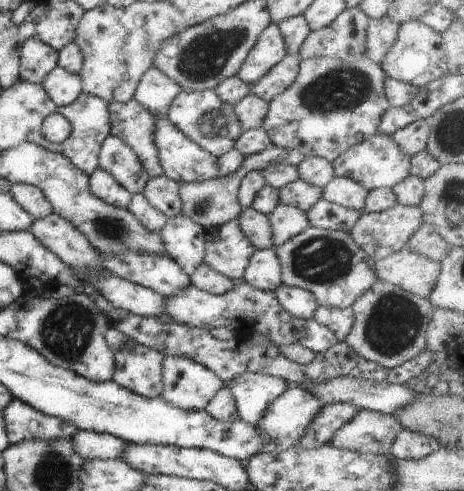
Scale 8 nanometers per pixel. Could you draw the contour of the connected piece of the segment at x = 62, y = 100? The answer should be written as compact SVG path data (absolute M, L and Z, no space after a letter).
M60 67L54 68L44 77L43 87L48 98L59 107L72 104L83 92L81 76Z

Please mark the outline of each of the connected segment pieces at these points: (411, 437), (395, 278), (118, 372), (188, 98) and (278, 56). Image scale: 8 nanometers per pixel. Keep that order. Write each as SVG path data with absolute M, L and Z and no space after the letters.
M402 429L392 443L391 456L396 460L420 460L441 447L434 437Z
M406 247L376 262L375 273L381 281L393 284L420 298L428 299L428 296L432 294L432 288L436 286L438 276L440 276L440 263L429 258L424 258L424 256L420 256L419 254L414 254L412 250Z
M114 327L107 329L105 339L107 346L113 352L115 362L113 381L122 388L135 392L144 398L156 399L160 397L160 392L162 392L163 356L152 348L146 348L146 346L134 342Z
M182 91L168 108L167 119L193 140L200 148L220 158L234 149L234 144L241 135L235 107L225 103L215 91Z
M270 23L251 48L237 77L246 84L256 84L271 68L284 60L286 55L285 38L281 35L280 27Z

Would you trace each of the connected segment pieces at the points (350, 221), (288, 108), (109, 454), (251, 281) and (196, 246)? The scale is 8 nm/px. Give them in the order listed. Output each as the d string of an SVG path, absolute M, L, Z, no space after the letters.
M321 198L306 212L306 216L312 227L349 233L363 213L364 211L344 208Z
M367 54L348 60L301 59L294 84L269 102L262 128L271 144L296 149L305 157L332 162L351 146L378 133L380 118L391 107L384 96L388 76Z
M78 430L70 438L70 442L76 454L85 460L118 459L118 456L126 450L124 439L94 431Z
M274 247L256 249L244 270L242 280L252 288L275 292L281 285L281 264Z
M180 213L176 218L167 219L160 235L167 256L186 272L188 278L205 263L205 228L192 222L188 216Z

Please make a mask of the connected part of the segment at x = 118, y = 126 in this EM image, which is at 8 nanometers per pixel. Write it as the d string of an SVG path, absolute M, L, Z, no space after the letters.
M134 98L125 103L108 103L108 112L110 135L120 138L128 148L132 148L149 178L164 175L152 134L156 126L155 114L142 108Z

